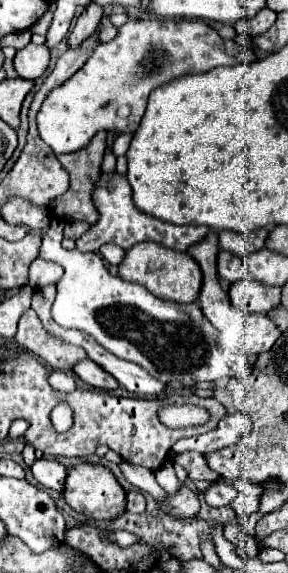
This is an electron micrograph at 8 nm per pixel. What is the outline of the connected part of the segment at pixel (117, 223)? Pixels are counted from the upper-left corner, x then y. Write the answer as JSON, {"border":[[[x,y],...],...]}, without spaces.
{"border":[[[118,172],[100,174],[100,178],[98,178],[94,190],[92,190],[92,200],[96,204],[100,220],[84,236],[80,236],[76,240],[76,248],[80,252],[98,252],[100,246],[108,244],[108,242],[128,250],[134,244],[144,242],[144,240],[154,240],[154,242],[160,242],[166,248],[172,248],[172,250],[178,250],[178,252],[186,252],[192,244],[200,242],[210,232],[210,228],[204,228],[204,226],[176,226],[176,224],[146,216],[144,212],[140,212],[134,206],[132,188],[130,188],[126,176],[120,176]]]}

